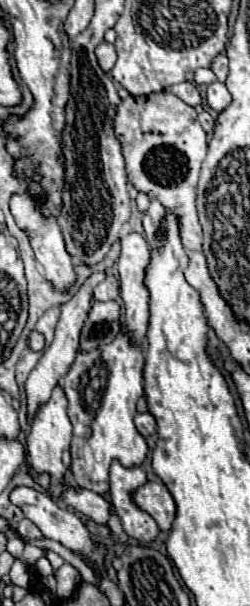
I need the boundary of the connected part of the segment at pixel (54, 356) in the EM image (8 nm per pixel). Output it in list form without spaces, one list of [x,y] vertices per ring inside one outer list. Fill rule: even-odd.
[[[93,274],[73,296],[69,302],[65,302],[61,306],[61,316],[59,316],[59,324],[57,324],[57,330],[55,330],[55,340],[51,342],[51,346],[43,352],[41,360],[37,362],[37,366],[33,368],[33,372],[29,374],[27,378],[27,384],[25,384],[25,392],[27,392],[27,420],[33,422],[33,418],[37,416],[39,412],[39,406],[43,406],[45,402],[51,400],[51,392],[55,386],[61,384],[63,376],[69,372],[71,364],[75,362],[75,356],[79,354],[79,332],[83,328],[83,322],[87,320],[87,312],[89,312],[89,302],[91,302],[91,294],[93,294],[93,288],[105,278],[105,274]]]

